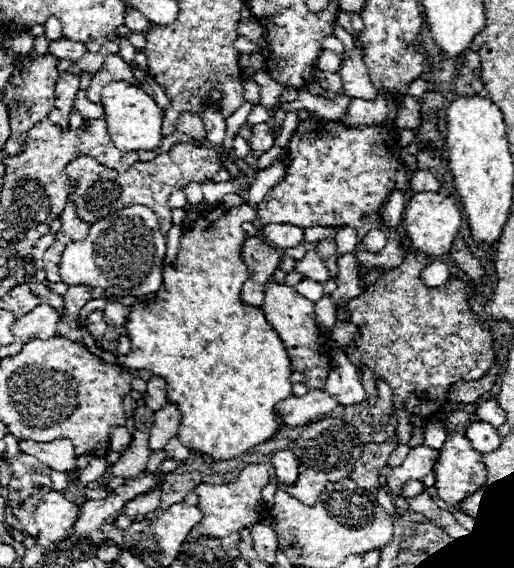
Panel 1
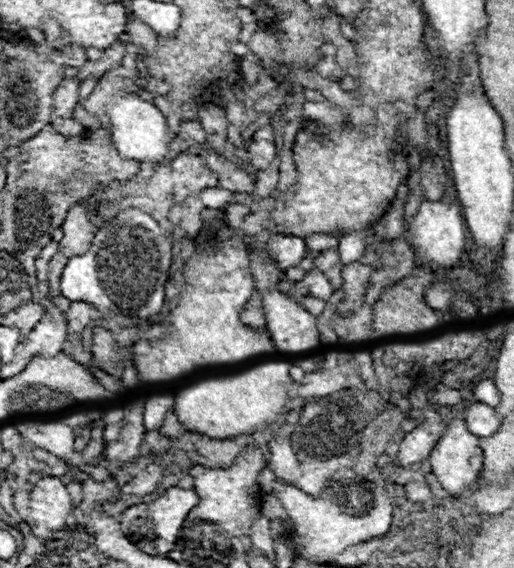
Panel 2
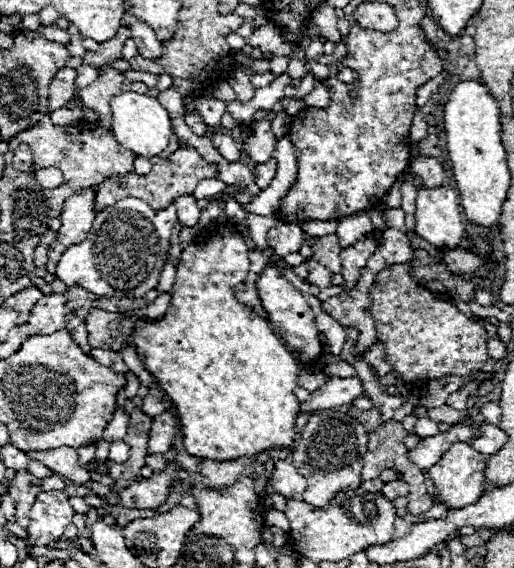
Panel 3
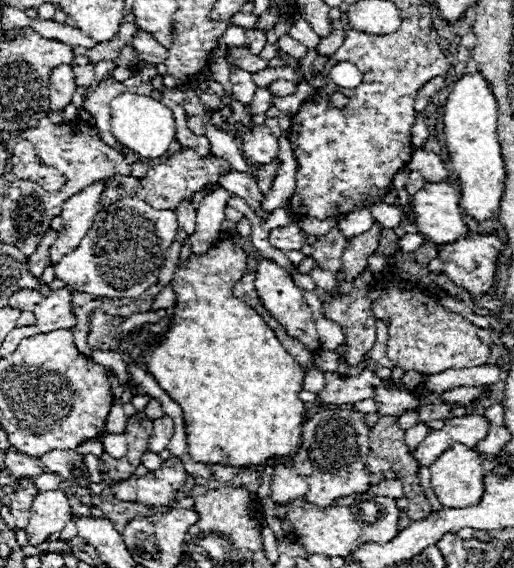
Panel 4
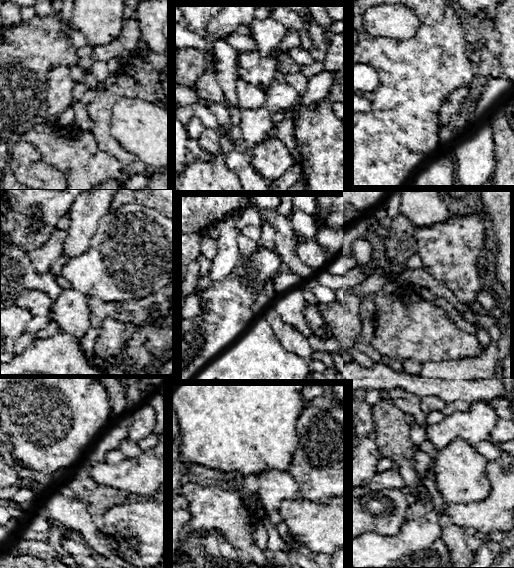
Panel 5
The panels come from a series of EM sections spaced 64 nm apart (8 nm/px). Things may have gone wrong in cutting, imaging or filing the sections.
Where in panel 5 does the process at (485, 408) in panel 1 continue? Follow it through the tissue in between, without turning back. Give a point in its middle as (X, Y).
(503, 408)

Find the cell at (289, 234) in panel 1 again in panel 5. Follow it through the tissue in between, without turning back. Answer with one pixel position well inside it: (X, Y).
(311, 253)

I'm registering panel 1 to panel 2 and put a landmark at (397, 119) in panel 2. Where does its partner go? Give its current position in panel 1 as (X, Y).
(395, 110)

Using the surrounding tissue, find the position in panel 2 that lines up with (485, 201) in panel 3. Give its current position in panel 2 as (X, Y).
(487, 213)

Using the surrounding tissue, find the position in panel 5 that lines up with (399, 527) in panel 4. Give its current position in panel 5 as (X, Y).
(404, 521)

